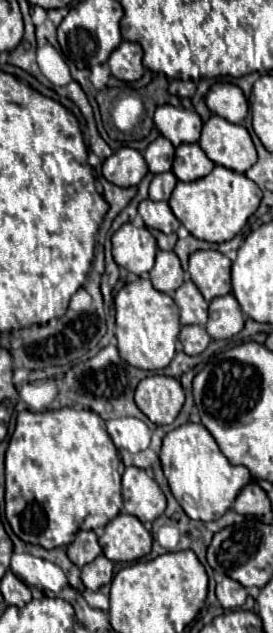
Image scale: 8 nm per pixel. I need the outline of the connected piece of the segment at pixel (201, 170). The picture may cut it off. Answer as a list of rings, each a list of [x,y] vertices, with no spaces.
[[[184,143],[176,149],[174,157],[174,175],[180,181],[196,181],[206,177],[214,169],[214,163],[206,157],[206,153],[200,149],[198,143]]]

